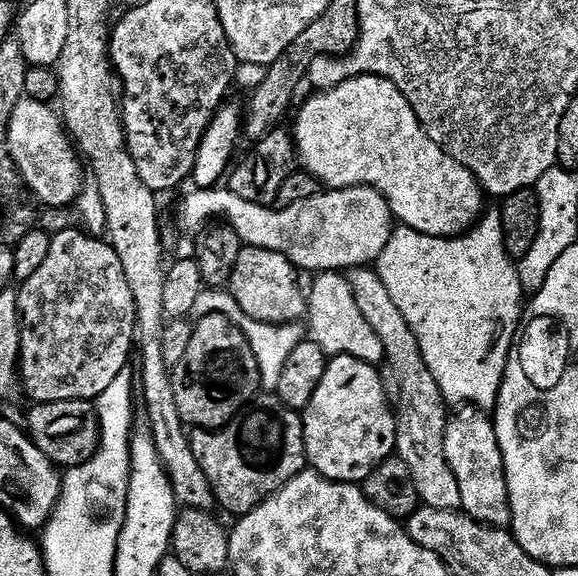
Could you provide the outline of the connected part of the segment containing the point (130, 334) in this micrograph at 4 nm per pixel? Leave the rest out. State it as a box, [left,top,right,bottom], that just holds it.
[17,230,136,404]

